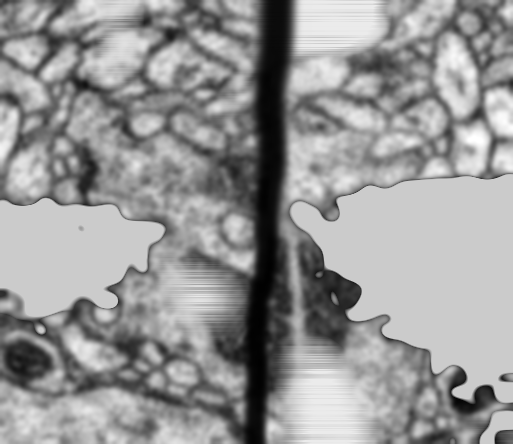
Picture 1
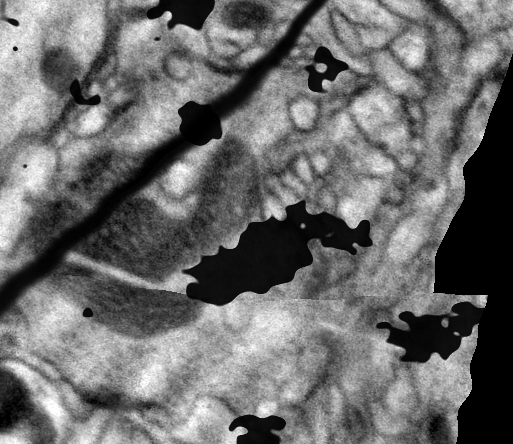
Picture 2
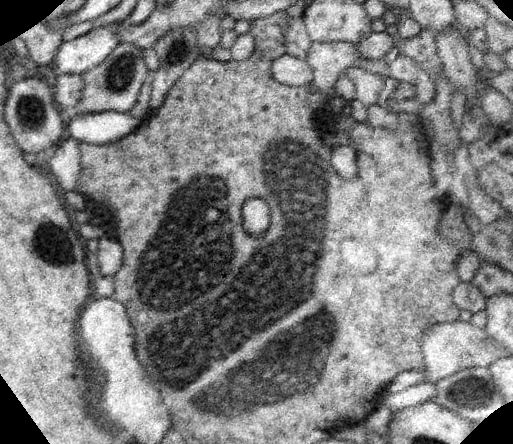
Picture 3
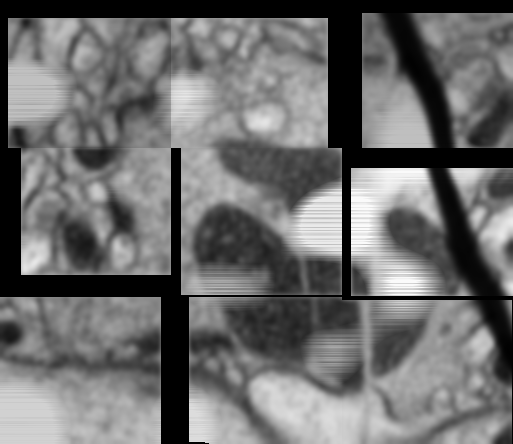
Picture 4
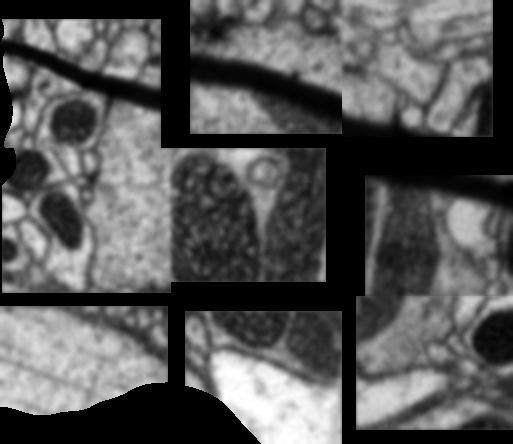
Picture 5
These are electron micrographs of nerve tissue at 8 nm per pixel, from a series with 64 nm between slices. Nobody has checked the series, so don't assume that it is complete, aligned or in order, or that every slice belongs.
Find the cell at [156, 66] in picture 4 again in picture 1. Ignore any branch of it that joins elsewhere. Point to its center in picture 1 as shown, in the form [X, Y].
[108, 65]

